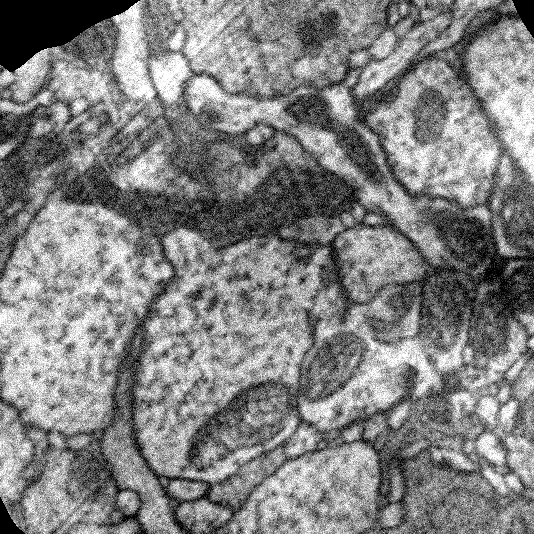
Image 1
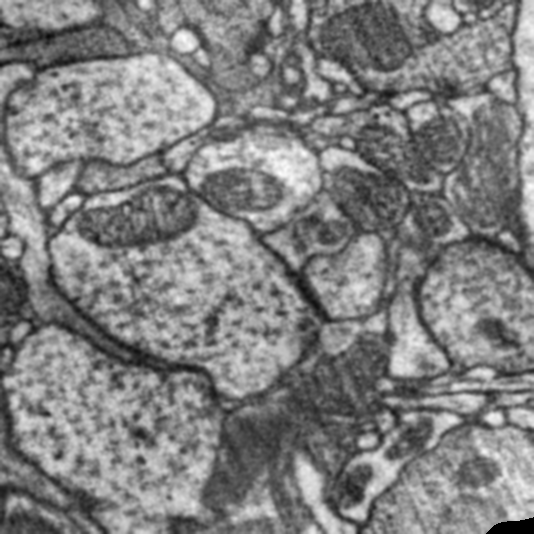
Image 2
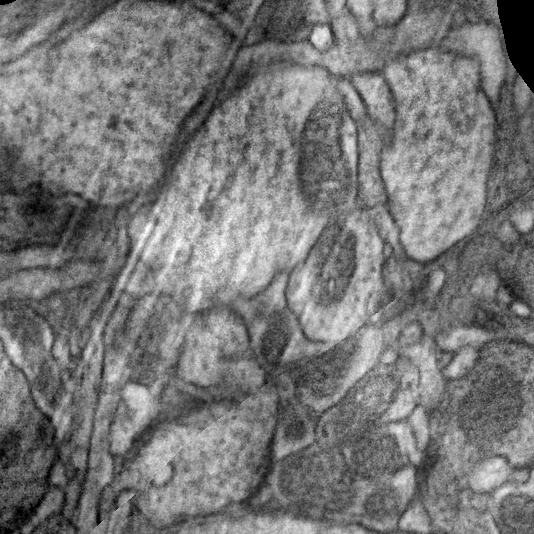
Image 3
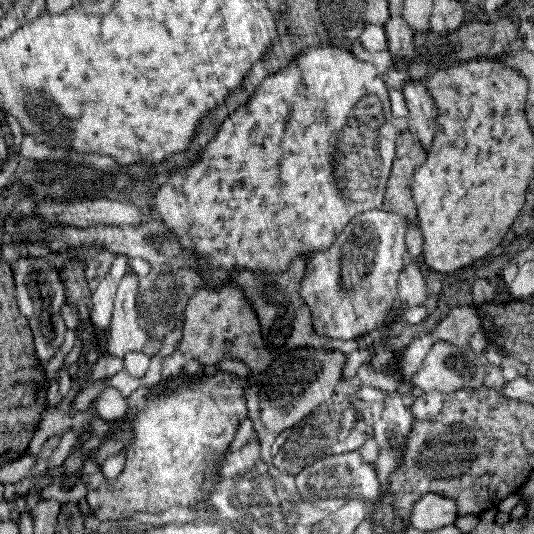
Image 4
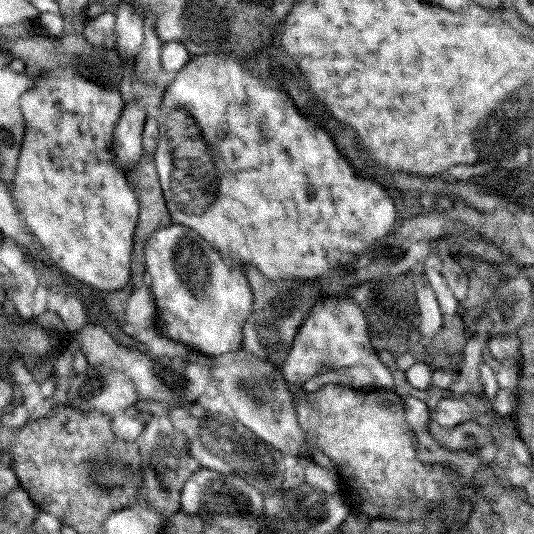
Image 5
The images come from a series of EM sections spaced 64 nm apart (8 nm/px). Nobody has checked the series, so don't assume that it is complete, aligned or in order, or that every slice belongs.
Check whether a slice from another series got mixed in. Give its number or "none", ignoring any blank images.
none

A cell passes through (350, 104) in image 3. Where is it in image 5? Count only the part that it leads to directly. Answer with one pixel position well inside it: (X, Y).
(149, 139)

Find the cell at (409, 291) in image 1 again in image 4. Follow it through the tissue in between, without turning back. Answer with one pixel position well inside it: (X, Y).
(286, 323)

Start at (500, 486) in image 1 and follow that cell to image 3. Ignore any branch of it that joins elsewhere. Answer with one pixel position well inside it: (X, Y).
(519, 308)

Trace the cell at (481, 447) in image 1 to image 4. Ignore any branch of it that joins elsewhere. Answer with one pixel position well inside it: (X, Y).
(521, 389)

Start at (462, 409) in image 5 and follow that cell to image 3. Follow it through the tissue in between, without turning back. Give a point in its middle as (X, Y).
(142, 410)

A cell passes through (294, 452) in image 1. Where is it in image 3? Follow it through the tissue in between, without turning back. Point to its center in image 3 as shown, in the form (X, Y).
(389, 229)

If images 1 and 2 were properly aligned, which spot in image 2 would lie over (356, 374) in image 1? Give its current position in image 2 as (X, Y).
(261, 168)

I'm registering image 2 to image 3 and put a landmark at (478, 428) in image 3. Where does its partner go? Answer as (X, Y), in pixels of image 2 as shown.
(401, 42)

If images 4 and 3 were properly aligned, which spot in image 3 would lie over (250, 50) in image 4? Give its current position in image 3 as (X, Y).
(201, 69)

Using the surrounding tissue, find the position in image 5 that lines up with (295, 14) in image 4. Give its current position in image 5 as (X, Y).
(253, 29)

